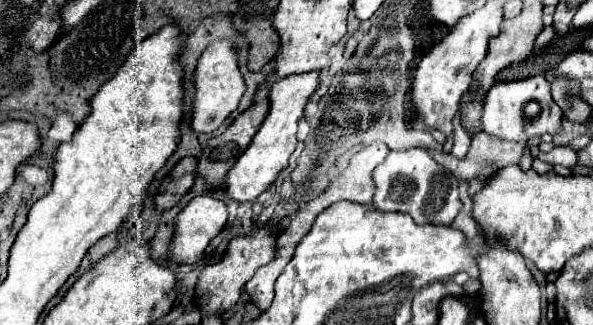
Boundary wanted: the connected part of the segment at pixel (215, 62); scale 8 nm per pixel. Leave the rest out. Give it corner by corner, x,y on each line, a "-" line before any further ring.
230,40
212,42
204,50
204,54
198,58
198,64
194,70
194,86
196,86
196,94
192,98
190,128
196,134
214,132
226,120
226,116
238,108
238,102
246,90
244,80
242,80
240,70
238,70
234,44

